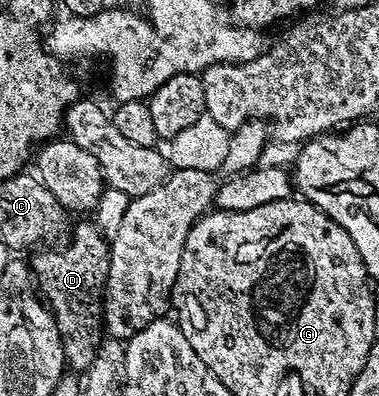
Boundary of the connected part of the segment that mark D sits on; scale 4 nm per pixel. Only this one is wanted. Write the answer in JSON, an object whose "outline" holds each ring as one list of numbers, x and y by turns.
{"outline":[[88,222,88,224,78,223,71,229,71,237,67,243,63,245,59,250,40,250,35,253,36,257,31,257,30,263,32,266,32,275,36,278,38,285,38,291,45,304,48,305,52,310,52,317,56,320,56,325,60,331,60,341,64,343,64,358,69,369,80,368,80,370,87,370,88,367,94,362,96,357,96,351,100,348,102,343,102,301,104,299,104,285,108,283,108,271,110,270,110,258,112,253,110,251,110,240,109,237,105,236,99,228,96,227,95,223]]}

